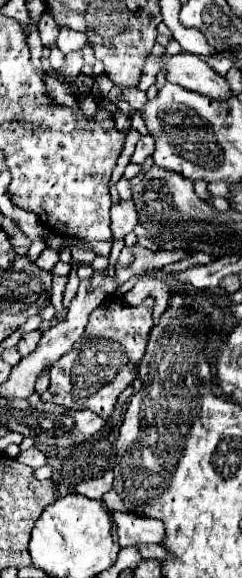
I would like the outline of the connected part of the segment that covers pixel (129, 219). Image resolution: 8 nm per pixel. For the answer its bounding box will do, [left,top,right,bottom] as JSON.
[111,201,137,239]

